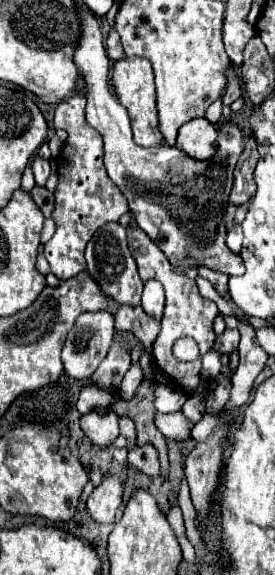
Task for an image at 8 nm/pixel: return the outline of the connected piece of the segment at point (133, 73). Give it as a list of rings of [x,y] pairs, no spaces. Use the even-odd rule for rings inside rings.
[[[126,57],[114,63],[112,67],[112,83],[118,101],[126,107],[132,131],[134,131],[134,141],[142,147],[158,147],[164,143],[164,137],[158,129],[158,113],[156,113],[156,91],[154,91],[154,75],[150,69],[150,63],[142,57]]]

